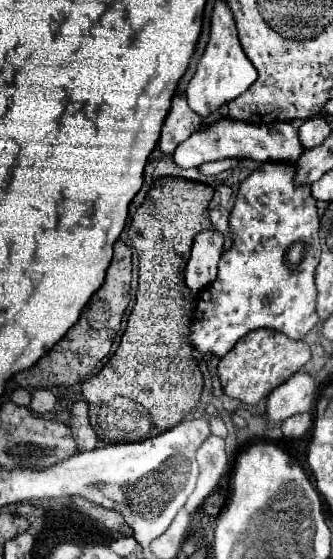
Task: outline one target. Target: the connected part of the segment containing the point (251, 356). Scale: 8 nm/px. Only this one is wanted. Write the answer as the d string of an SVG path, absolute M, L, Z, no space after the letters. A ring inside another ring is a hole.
M260 328L248 332L236 342L236 346L220 360L218 374L224 386L224 392L230 398L238 398L246 404L258 404L264 400L276 386L284 384L294 372L298 372L310 360L310 348L302 340L290 340L288 336Z

